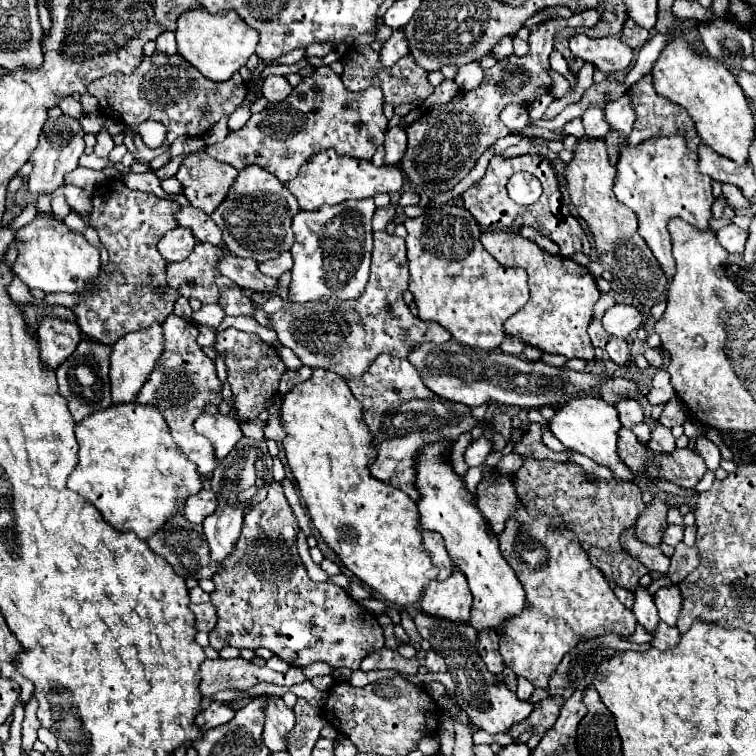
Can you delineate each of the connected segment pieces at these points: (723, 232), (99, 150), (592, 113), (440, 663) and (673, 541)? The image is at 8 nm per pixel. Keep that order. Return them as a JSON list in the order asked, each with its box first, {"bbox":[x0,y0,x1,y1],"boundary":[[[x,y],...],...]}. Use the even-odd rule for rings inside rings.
[{"bbox":[716,224,748,254],"boundary":[[[728,224],[724,228],[720,228],[716,232],[720,244],[728,250],[728,252],[738,252],[742,254],[744,252],[744,244],[746,244],[746,238],[748,238],[748,232],[738,228],[736,224]]]},{"bbox":[94,130,114,158],"boundary":[[[102,130],[102,132],[98,132],[98,134],[96,134],[96,138],[98,138],[98,144],[94,146],[94,154],[96,154],[96,156],[100,156],[100,158],[106,158],[106,156],[110,154],[110,150],[114,148],[112,136],[110,136],[106,130]]]},{"bbox":[582,108,608,138],"boundary":[[[588,108],[582,116],[582,122],[584,122],[584,130],[588,138],[602,138],[608,132],[608,124],[600,108]]]},{"bbox":[426,648,446,672],"boundary":[[[432,648],[426,652],[426,668],[430,670],[430,672],[446,672],[446,662],[444,662],[444,658],[438,654],[438,652],[434,652]]]},{"bbox":[662,526,682,546],"boundary":[[[670,526],[666,532],[664,532],[664,538],[662,538],[664,544],[670,544],[670,546],[676,546],[682,542],[682,528],[680,526]]]}]

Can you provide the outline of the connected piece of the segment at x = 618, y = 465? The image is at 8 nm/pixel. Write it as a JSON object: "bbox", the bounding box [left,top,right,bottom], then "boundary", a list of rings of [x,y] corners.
{"bbox":[550,396,634,480],"boundary":[[[576,396],[568,402],[564,402],[564,406],[560,406],[554,414],[554,418],[550,420],[550,430],[552,434],[570,450],[580,452],[588,458],[592,458],[598,464],[608,466],[616,478],[620,480],[634,480],[634,474],[628,466],[622,464],[618,452],[616,452],[616,440],[618,440],[618,430],[622,428],[620,420],[618,420],[618,412],[614,406],[606,404],[604,400],[600,400],[598,396]]]}

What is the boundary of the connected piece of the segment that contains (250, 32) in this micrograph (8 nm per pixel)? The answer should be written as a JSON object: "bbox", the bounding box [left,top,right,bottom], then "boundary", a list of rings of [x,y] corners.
{"bbox":[176,8,258,82],"boundary":[[[204,8],[184,12],[178,18],[176,28],[176,42],[178,42],[178,54],[188,60],[194,68],[198,68],[208,80],[214,82],[226,82],[236,74],[242,66],[246,66],[248,58],[254,54],[258,44],[258,32],[244,24],[236,12],[218,12],[210,14]]]}

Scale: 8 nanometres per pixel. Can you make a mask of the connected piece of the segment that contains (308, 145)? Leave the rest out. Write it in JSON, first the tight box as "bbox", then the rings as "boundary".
{"bbox":[208,66,388,182],"boundary":[[[320,66],[292,90],[280,104],[268,104],[262,112],[250,116],[244,128],[230,132],[224,142],[208,146],[208,154],[242,170],[246,166],[262,166],[278,176],[280,182],[292,180],[300,166],[314,154],[334,148],[340,156],[372,160],[376,148],[384,142],[388,118],[382,112],[384,100],[380,88],[352,92],[344,88],[340,76],[328,66]]]}

